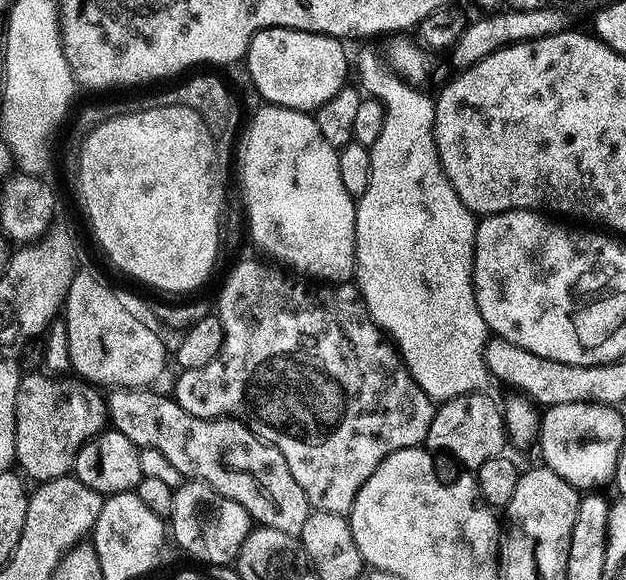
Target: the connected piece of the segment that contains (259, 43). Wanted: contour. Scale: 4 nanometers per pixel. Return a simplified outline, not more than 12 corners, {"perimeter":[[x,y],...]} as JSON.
{"perimeter":[[262,28],[245,57],[266,103],[314,113],[348,83],[334,36]]}

